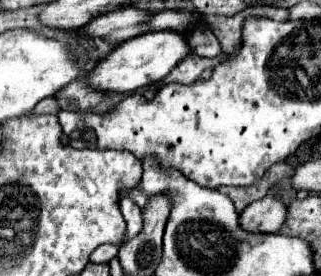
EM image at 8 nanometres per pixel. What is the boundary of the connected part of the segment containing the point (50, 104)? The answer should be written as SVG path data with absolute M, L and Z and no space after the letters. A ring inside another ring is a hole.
M43 99L41 103L35 105L33 111L27 113L27 117L33 117L33 115L43 115L43 113L57 113L57 101L55 99Z

